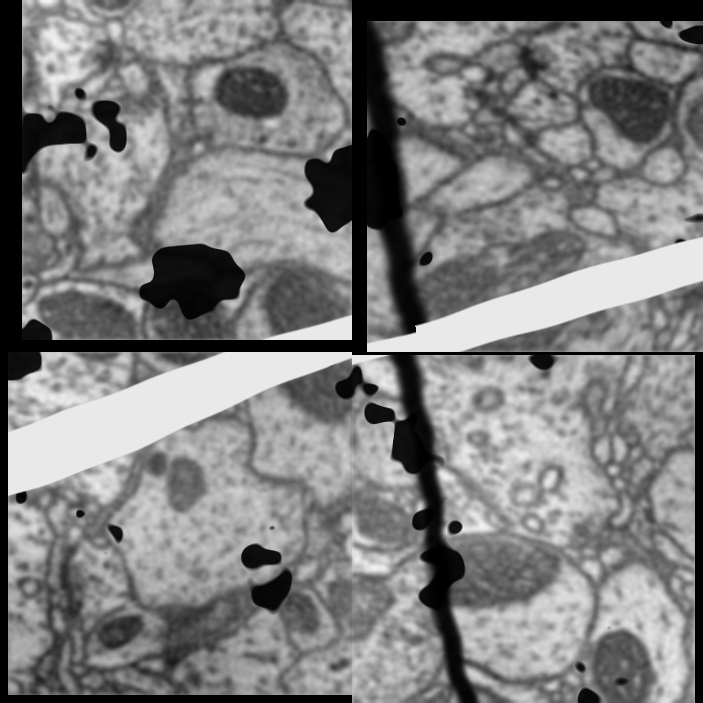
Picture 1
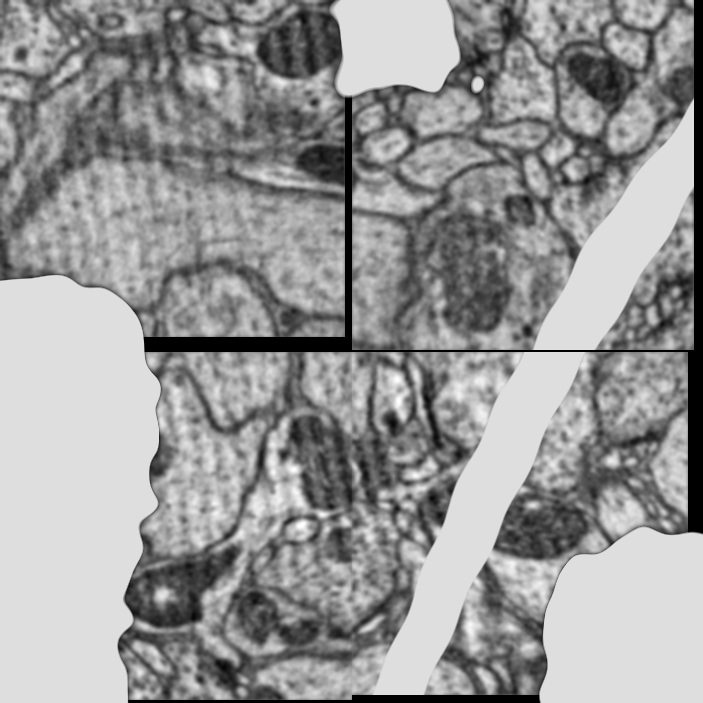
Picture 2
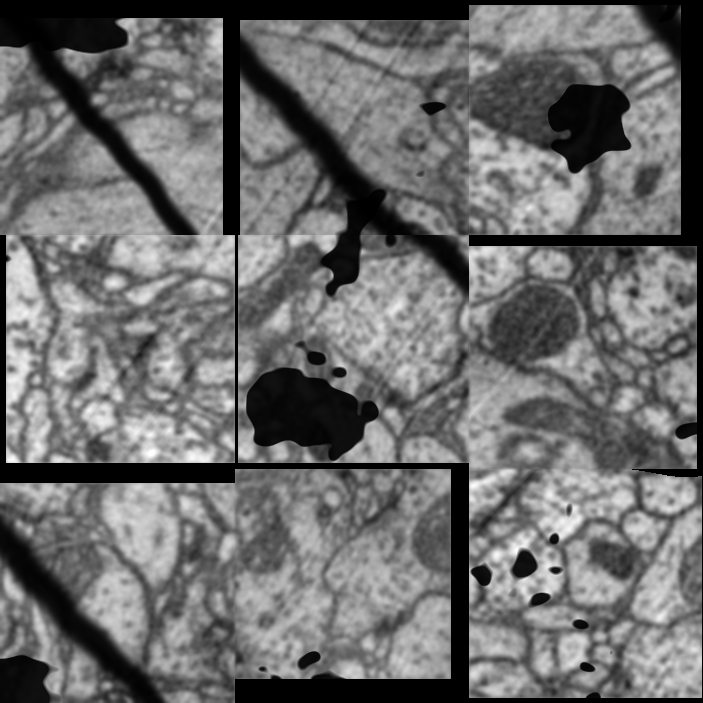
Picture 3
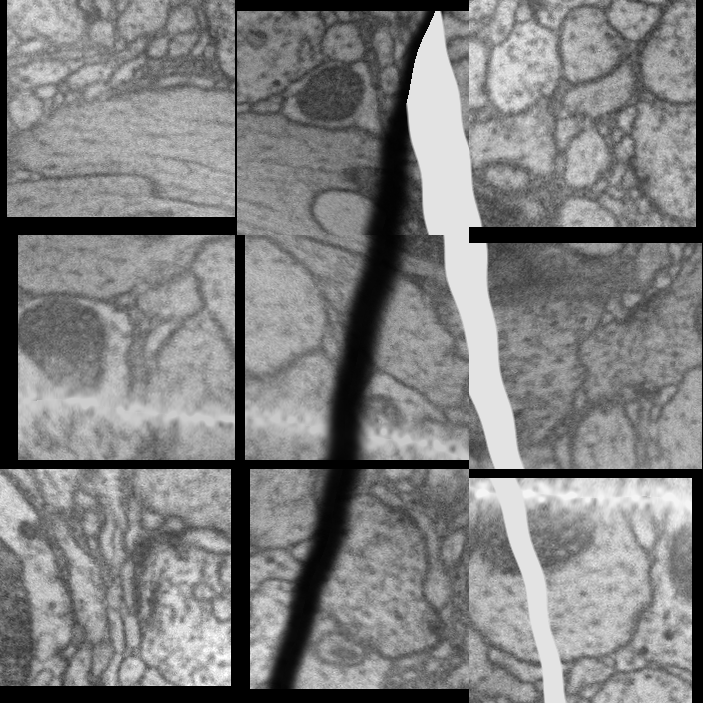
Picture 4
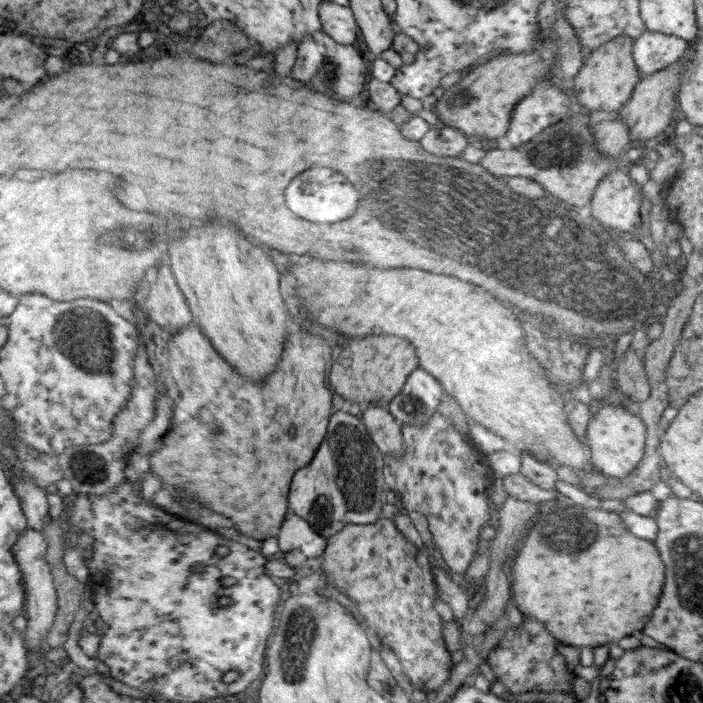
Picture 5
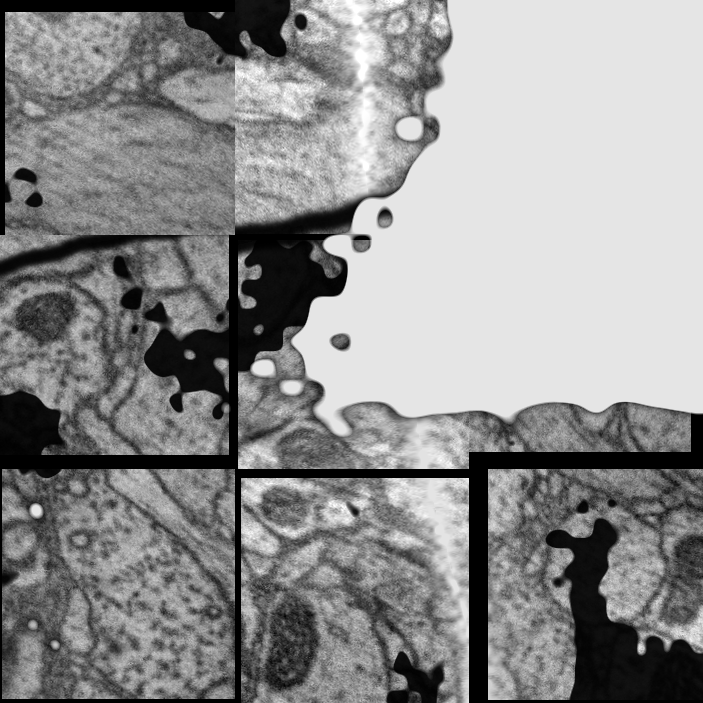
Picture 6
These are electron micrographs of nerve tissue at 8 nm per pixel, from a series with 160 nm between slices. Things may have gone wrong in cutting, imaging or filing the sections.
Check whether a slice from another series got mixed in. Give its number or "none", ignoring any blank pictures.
none

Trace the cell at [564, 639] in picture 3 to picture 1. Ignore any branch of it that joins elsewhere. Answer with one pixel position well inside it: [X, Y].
[567, 143]

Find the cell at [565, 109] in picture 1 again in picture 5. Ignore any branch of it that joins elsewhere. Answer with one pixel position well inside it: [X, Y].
[546, 107]

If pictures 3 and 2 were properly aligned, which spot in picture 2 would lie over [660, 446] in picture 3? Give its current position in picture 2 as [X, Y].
[414, 145]

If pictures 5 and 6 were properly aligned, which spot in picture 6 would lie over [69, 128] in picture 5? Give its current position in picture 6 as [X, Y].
[59, 177]

